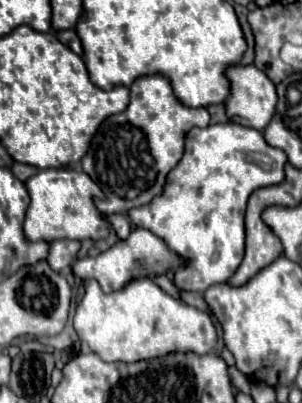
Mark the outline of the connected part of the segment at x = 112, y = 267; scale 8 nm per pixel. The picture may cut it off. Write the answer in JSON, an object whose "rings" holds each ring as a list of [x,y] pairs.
{"rings":[[[134,227],[126,241],[118,241],[108,251],[96,255],[96,257],[76,259],[72,263],[72,273],[74,273],[74,277],[80,277],[80,279],[96,279],[106,293],[112,293],[116,289],[122,289],[128,281],[132,281],[132,277],[138,277],[138,275],[152,277],[156,273],[166,273],[166,269],[178,267],[178,265],[182,265],[180,257],[176,257],[176,253],[172,253],[160,237],[156,237],[154,233],[150,233],[146,229]]]}

